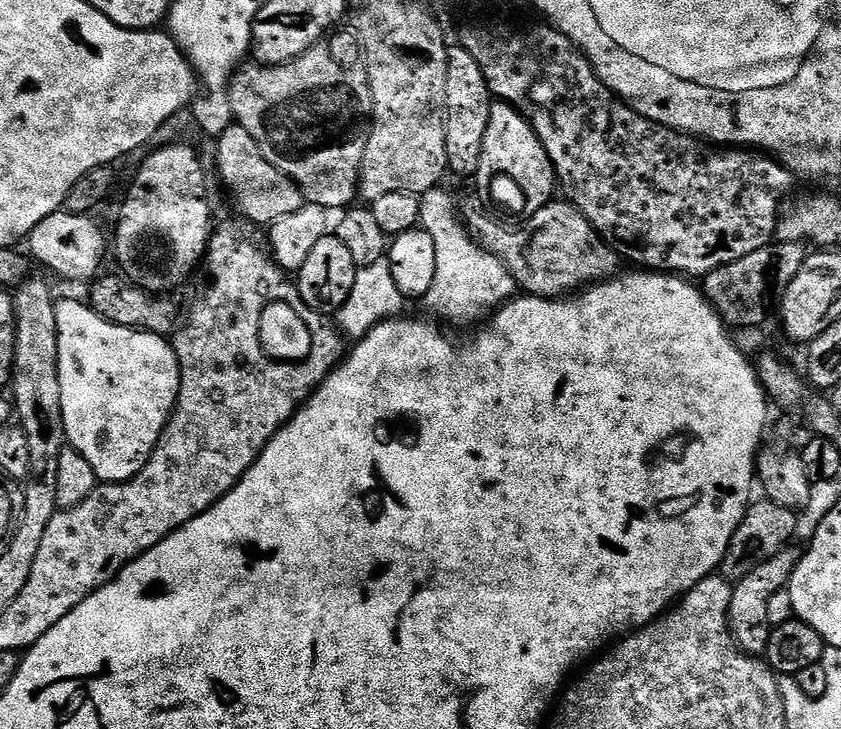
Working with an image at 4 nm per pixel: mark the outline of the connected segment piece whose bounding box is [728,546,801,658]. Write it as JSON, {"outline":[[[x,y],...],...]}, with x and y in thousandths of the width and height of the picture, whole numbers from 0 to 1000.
{"outline":[[[942,749],[929,753],[918,765],[906,771],[906,776],[897,776],[897,782],[892,782],[892,787],[887,787],[887,793],[874,797],[866,838],[866,861],[870,866],[875,885],[892,900],[900,903],[908,900],[919,864],[911,848],[911,830],[916,827],[916,819],[920,813],[937,805],[937,796],[944,787],[946,772],[952,765],[952,759],[945,757],[944,753],[945,750]]]}

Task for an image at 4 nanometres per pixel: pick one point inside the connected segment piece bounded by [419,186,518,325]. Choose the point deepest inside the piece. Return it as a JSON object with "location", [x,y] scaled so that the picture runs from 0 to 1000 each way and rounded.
{"location":[558,388]}

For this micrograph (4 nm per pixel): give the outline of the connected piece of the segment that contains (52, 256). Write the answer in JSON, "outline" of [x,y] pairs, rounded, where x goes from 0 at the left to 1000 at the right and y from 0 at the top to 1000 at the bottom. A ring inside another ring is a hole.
{"outline":[[[75,288],[59,294],[40,310],[31,331],[37,355],[54,362],[62,373],[68,373],[76,384],[101,384],[108,387],[120,377],[124,362],[124,344],[130,344],[131,329],[124,325],[113,295],[94,296]]]}

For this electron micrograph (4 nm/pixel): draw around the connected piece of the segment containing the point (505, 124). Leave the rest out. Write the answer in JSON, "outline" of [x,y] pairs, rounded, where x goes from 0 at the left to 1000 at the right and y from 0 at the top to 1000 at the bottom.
{"outline":[[[598,140],[586,141],[583,151],[583,173],[578,173],[578,189],[573,195],[573,222],[564,243],[566,263],[573,273],[585,269],[585,251],[593,241],[605,241],[618,262],[618,276],[609,285],[610,303],[622,305],[629,296],[640,294],[659,272],[662,262],[661,235],[656,232],[654,217],[640,189],[640,184],[628,171],[628,165],[616,152]]]}

